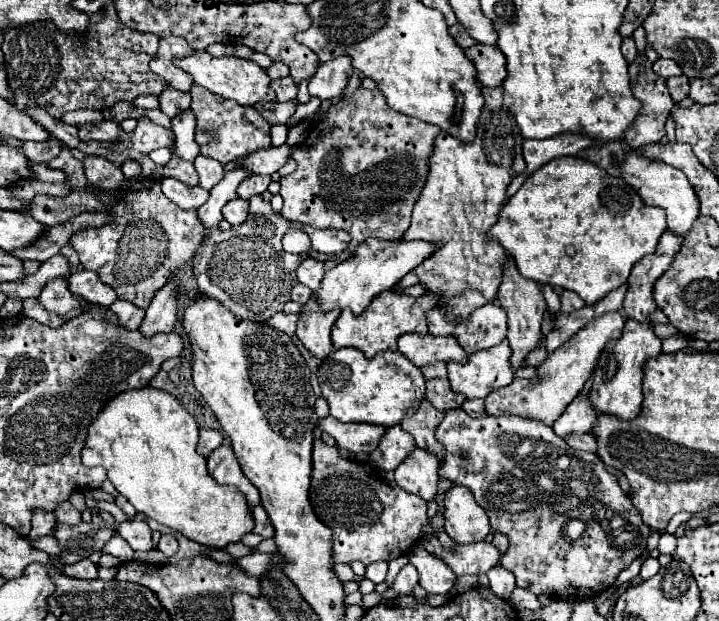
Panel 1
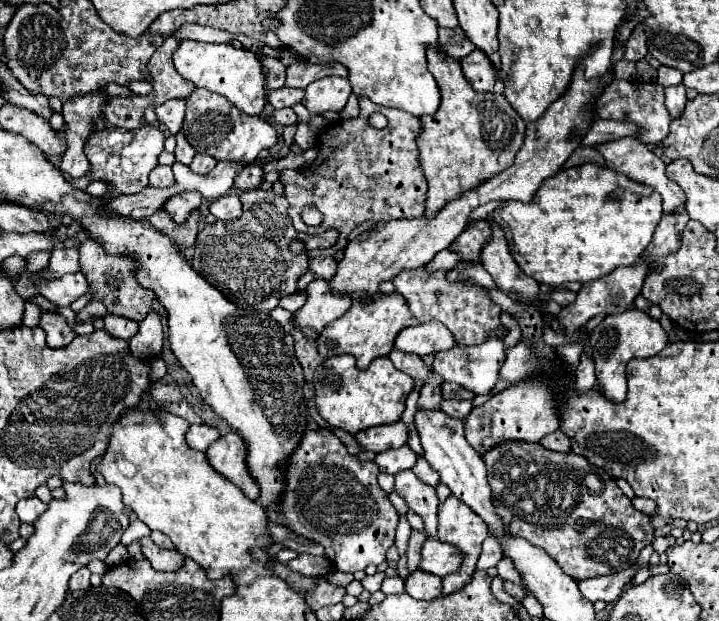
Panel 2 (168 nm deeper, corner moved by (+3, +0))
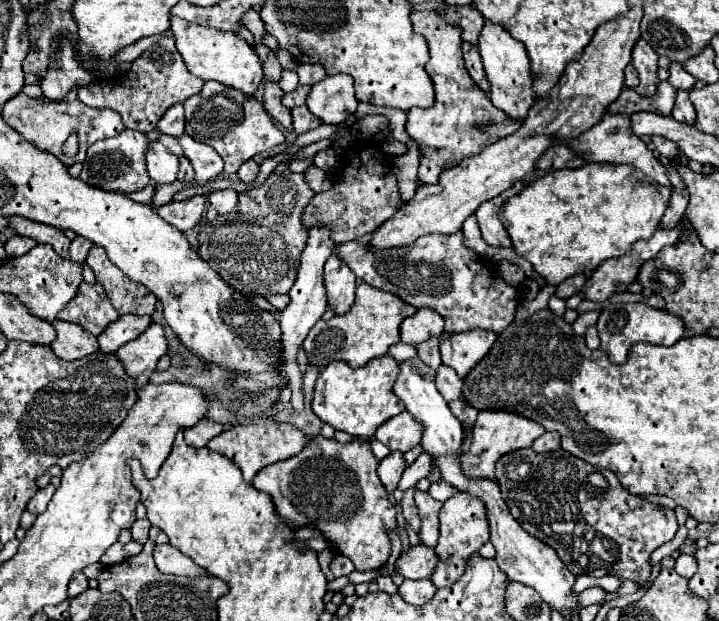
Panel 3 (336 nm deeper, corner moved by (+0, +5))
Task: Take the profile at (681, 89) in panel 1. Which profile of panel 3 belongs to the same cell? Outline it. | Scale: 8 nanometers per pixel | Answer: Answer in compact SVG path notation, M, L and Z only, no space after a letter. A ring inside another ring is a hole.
M686 90L678 92L678 98L676 98L676 104L674 104L674 110L672 110L672 118L678 120L678 122L684 122L684 124L690 124L690 126L696 124L696 110L688 100Z

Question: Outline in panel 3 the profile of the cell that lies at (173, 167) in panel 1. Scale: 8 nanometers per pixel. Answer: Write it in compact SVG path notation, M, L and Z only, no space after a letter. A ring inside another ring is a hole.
M194 196L182 202L172 201L157 209L157 213L166 222L176 226L180 232L188 232L194 228L202 218L205 211L206 197Z

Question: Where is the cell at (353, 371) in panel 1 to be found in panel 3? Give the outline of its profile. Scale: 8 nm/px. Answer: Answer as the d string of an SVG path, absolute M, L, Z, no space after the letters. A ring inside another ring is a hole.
M388 354L370 360L362 368L350 368L346 362L330 362L316 380L312 410L334 430L344 430L360 438L372 438L378 426L404 412L402 402L392 392L394 376L398 376L398 362Z

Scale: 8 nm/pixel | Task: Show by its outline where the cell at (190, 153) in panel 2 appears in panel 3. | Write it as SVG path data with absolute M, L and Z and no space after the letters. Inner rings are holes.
M180 158L180 172L178 172L178 182L182 184L192 184L194 180L194 170L190 168L190 162L184 158Z

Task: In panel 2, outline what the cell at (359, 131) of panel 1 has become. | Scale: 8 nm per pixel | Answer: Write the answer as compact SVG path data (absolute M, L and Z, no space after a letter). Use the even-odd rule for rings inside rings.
M367 97L359 99L359 107L359 117L331 123L317 135L321 137L317 143L319 155L311 165L303 169L285 169L279 175L279 181L285 187L285 199L289 201L287 215L297 231L323 233L327 229L337 229L341 233L337 245L327 251L329 255L345 249L349 243L349 233L363 221L377 223L391 219L417 219L423 215L423 193L427 193L427 183L423 181L423 173L419 173L419 117L401 109L375 105ZM375 111L387 117L387 127L375 129L367 123L367 117ZM307 205L321 211L321 225L309 227L303 223L301 211Z

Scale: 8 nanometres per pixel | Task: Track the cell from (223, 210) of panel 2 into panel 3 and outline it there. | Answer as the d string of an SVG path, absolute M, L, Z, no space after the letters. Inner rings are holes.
M218 190L208 196L208 202L218 210L218 214L226 214L238 204L238 194L234 190Z

